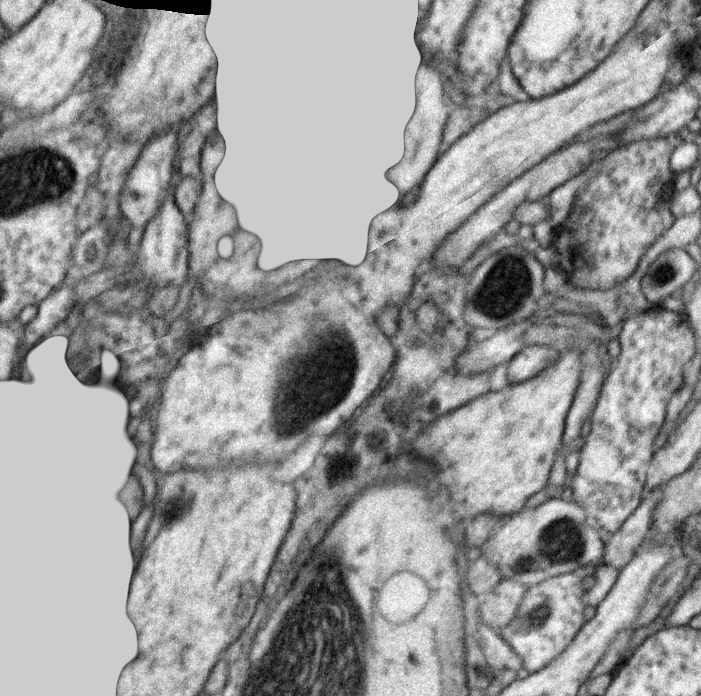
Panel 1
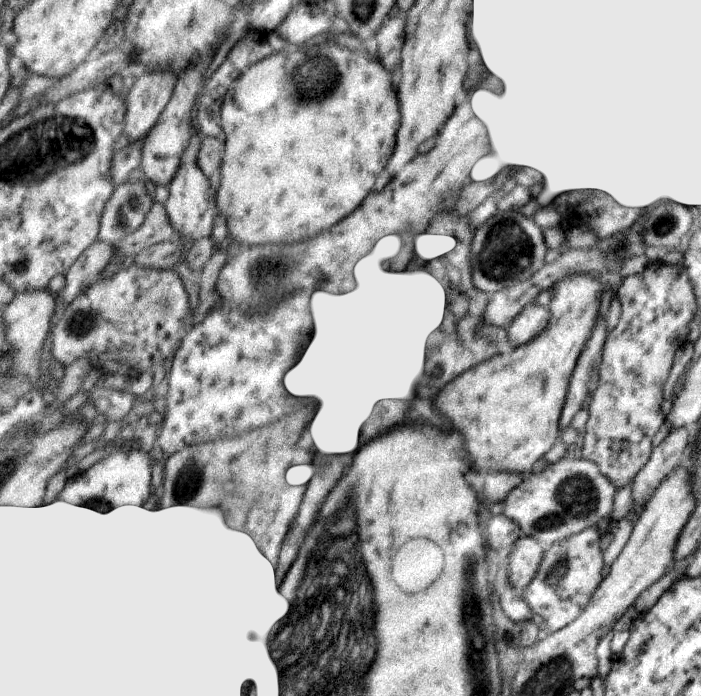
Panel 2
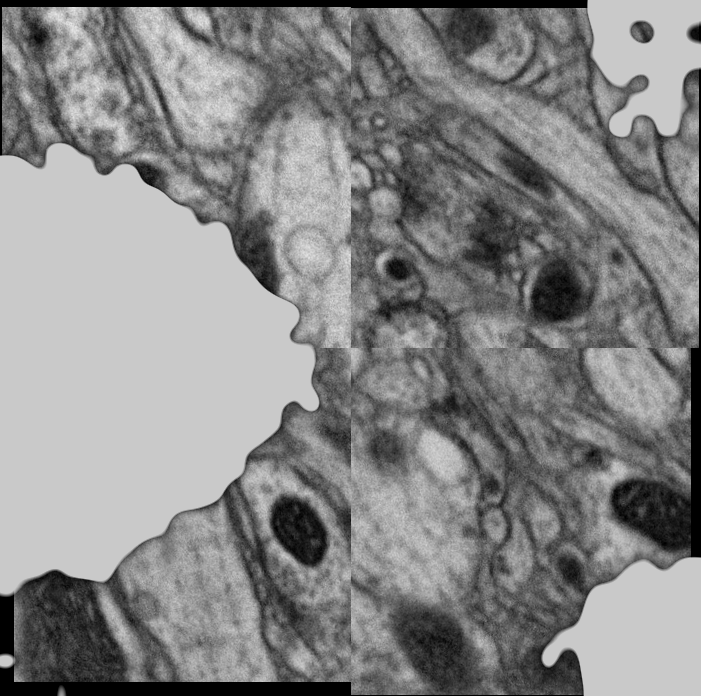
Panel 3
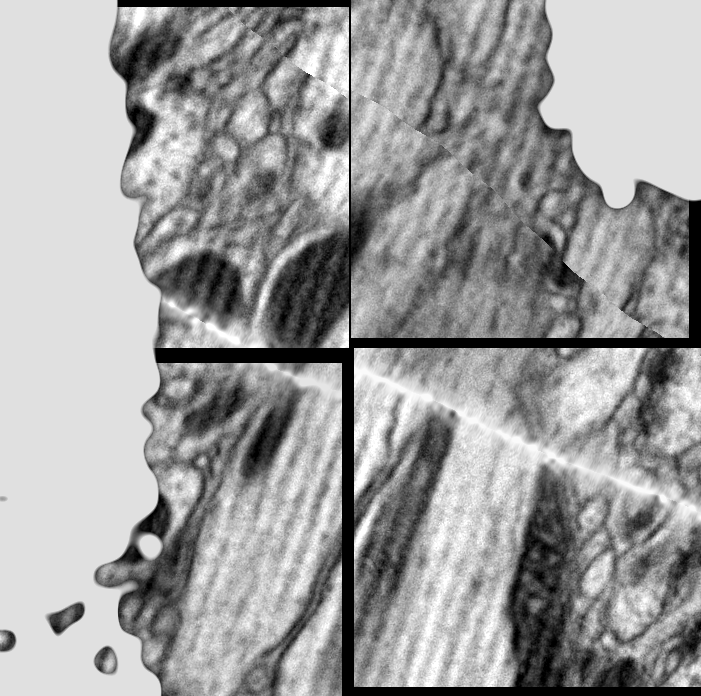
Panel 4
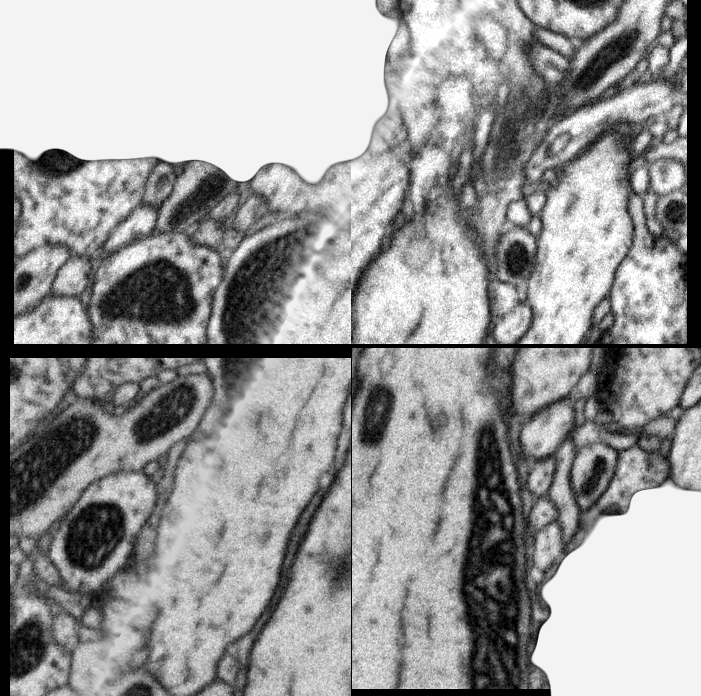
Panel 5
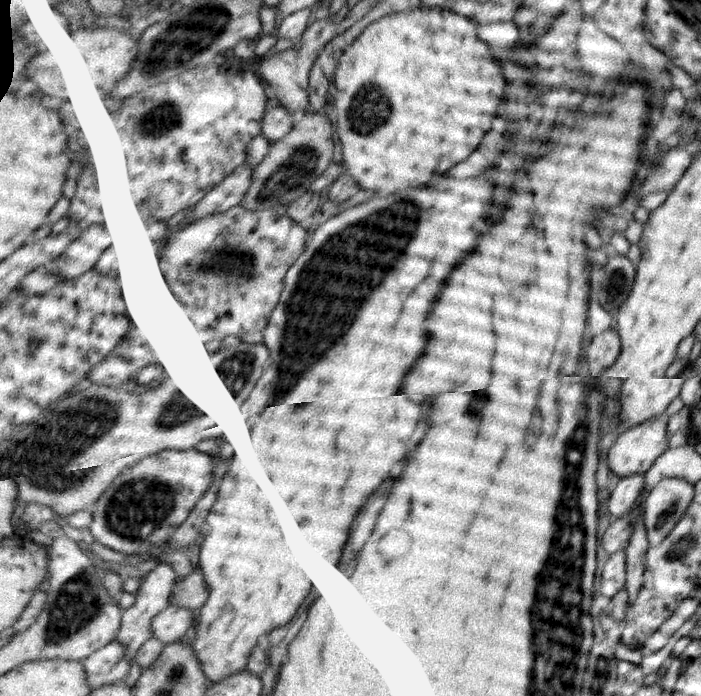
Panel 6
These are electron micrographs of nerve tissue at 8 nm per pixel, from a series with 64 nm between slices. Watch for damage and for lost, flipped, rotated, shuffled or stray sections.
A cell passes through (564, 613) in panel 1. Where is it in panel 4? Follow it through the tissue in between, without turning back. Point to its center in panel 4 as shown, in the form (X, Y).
(643, 579)

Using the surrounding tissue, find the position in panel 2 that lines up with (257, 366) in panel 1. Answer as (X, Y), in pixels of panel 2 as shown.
(260, 341)

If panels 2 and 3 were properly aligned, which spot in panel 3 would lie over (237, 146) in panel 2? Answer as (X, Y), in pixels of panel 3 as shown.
(467, 516)

